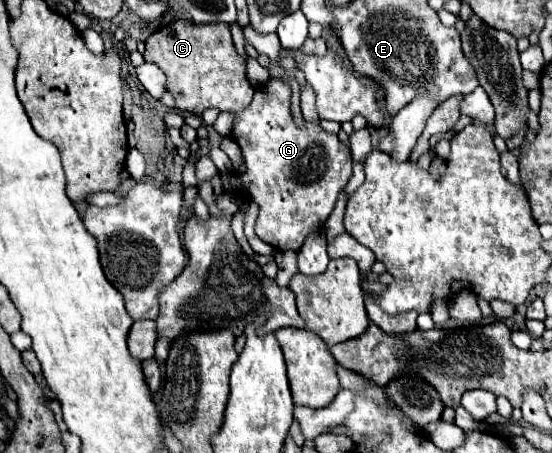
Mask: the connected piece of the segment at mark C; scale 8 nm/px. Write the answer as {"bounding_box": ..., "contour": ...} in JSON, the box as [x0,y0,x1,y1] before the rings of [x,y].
{"bounding_box":[143,21,255,115],"contour":[[[173,21],[171,25],[155,31],[147,39],[147,49],[143,53],[147,63],[155,63],[165,75],[167,75],[167,91],[173,93],[177,109],[189,111],[193,115],[201,115],[209,107],[217,107],[219,111],[243,111],[249,107],[255,89],[249,85],[247,75],[245,75],[245,61],[243,57],[237,55],[233,41],[231,41],[231,31],[227,23],[217,23],[217,25],[195,25],[189,21]]]}

